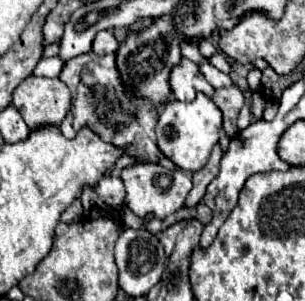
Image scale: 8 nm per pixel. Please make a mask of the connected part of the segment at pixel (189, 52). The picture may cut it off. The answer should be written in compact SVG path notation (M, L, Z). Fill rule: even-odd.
M185 42L185 44L181 46L181 52L183 52L183 56L185 56L185 58L193 60L195 64L201 64L201 62L205 62L205 56L199 52L197 44L189 44L189 42Z

